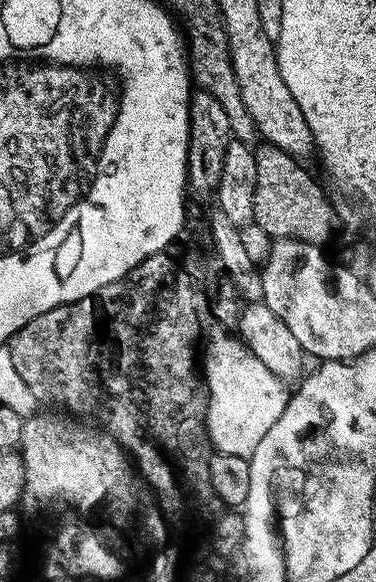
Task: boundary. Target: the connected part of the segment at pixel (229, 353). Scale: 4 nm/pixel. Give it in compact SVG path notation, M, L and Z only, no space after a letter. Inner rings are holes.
M217 330L213 336L213 352L217 355L217 365L213 372L217 377L211 380L209 389L209 413L206 415L206 425L209 428L209 436L212 447L223 454L239 454L240 456L252 456L255 446L279 422L279 414L287 406L291 392L286 381L276 376L262 360L254 354L252 349L246 346L240 339L232 340L230 333L225 330Z

